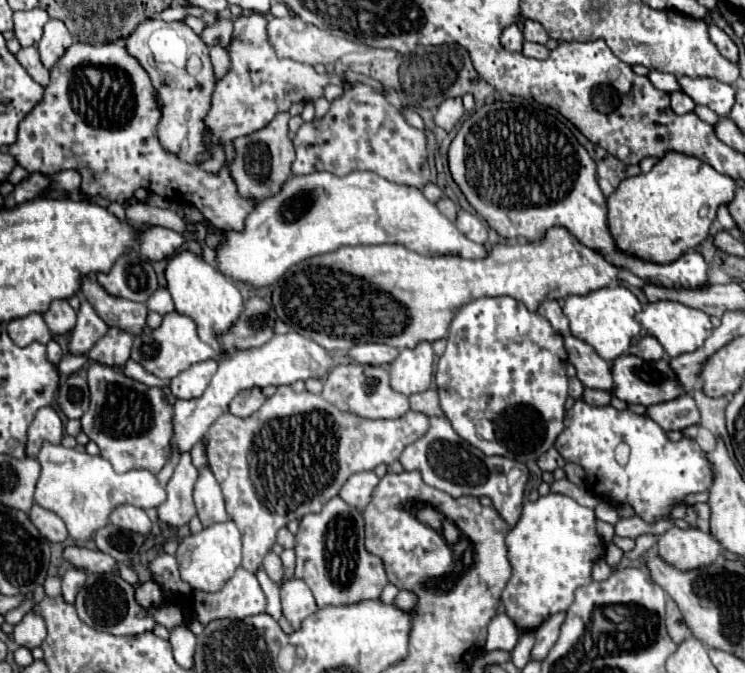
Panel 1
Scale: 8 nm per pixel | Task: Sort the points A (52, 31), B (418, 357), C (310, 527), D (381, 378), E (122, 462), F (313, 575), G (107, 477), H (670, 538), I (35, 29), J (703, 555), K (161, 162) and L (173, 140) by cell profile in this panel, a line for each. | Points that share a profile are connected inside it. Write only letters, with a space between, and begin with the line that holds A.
A
B
C F
D
E
G
H J
I
K
L

